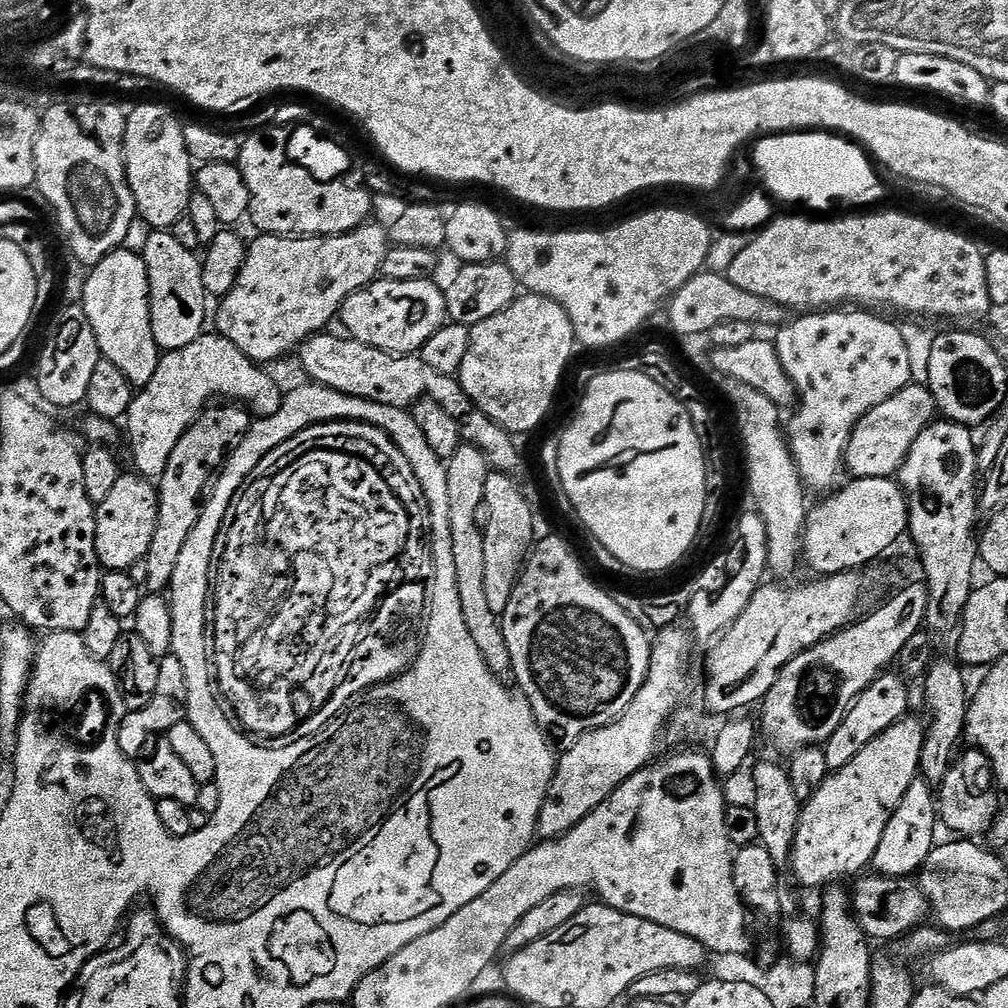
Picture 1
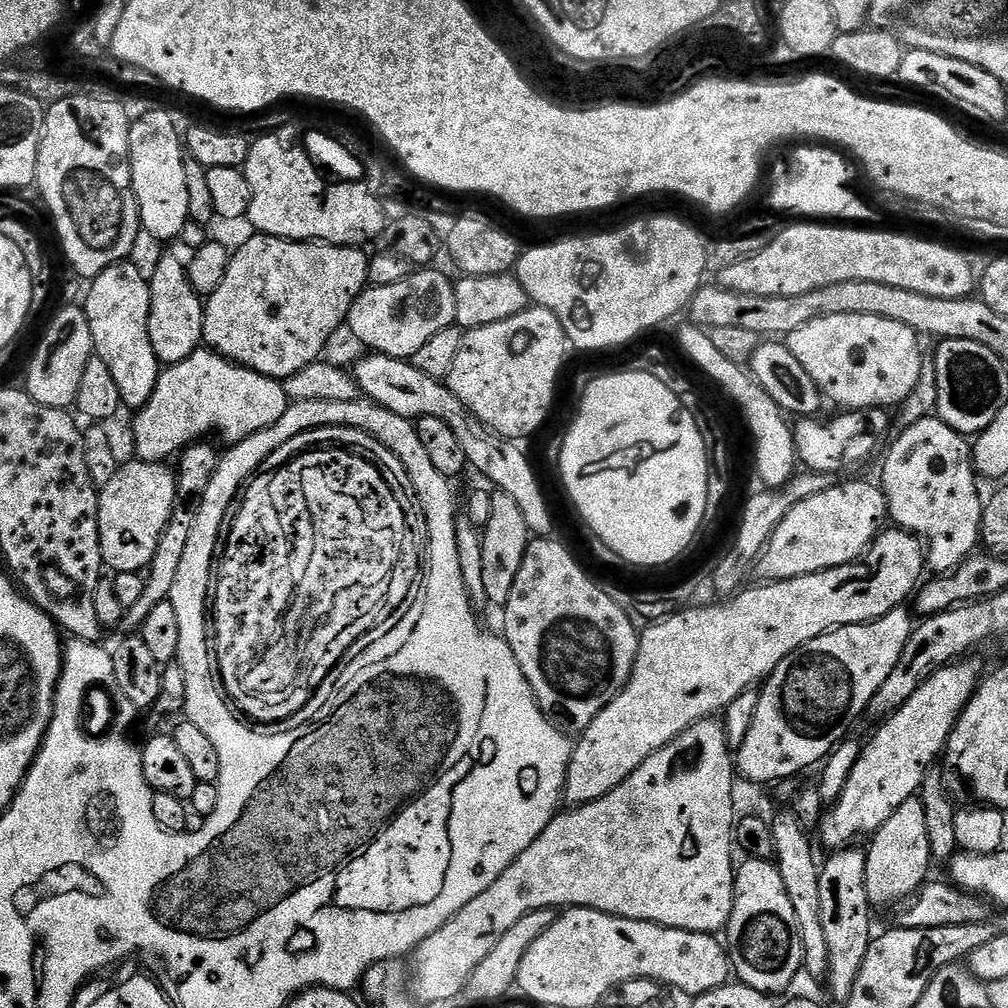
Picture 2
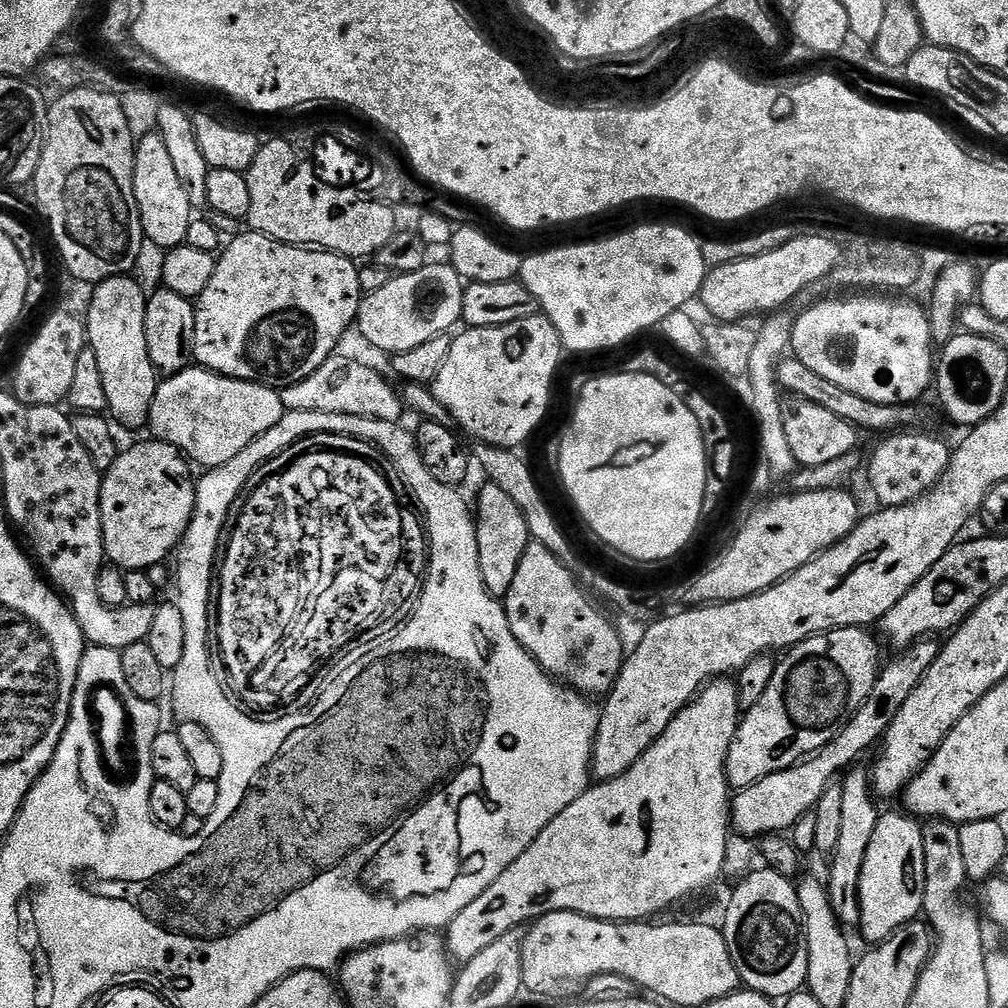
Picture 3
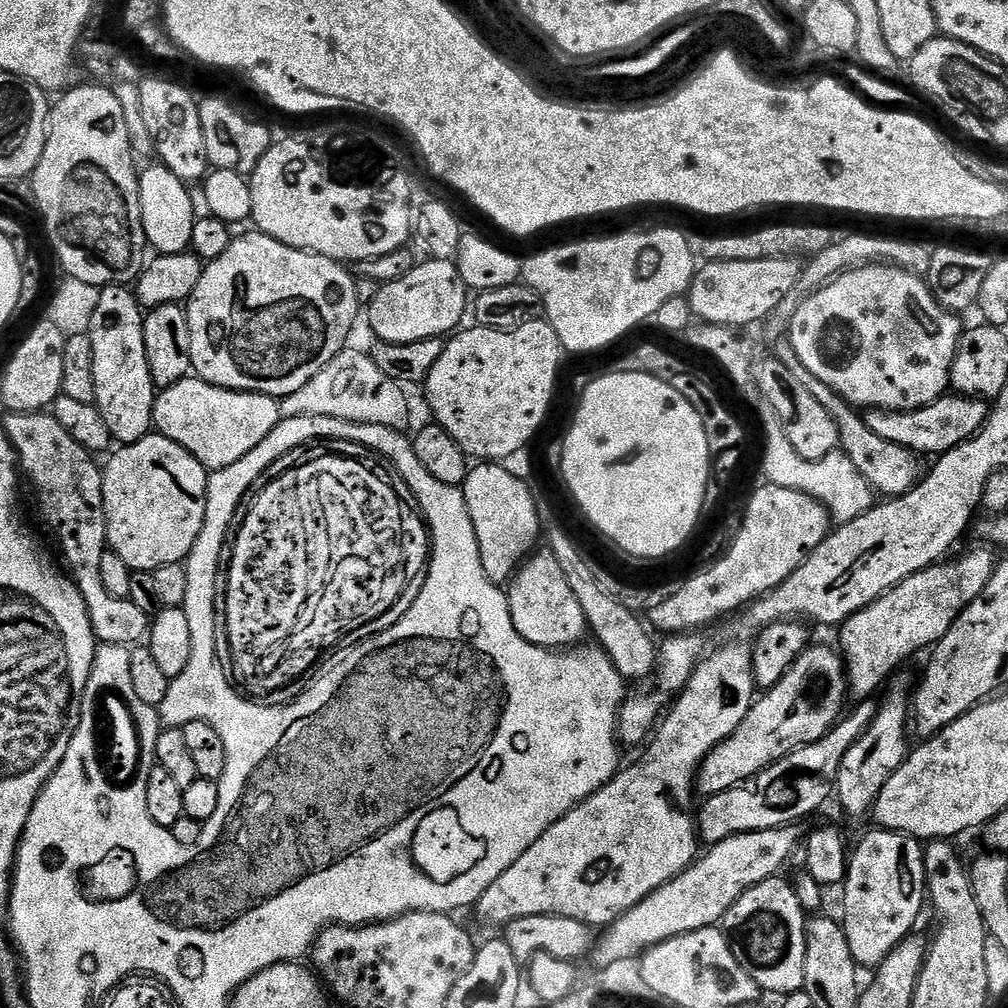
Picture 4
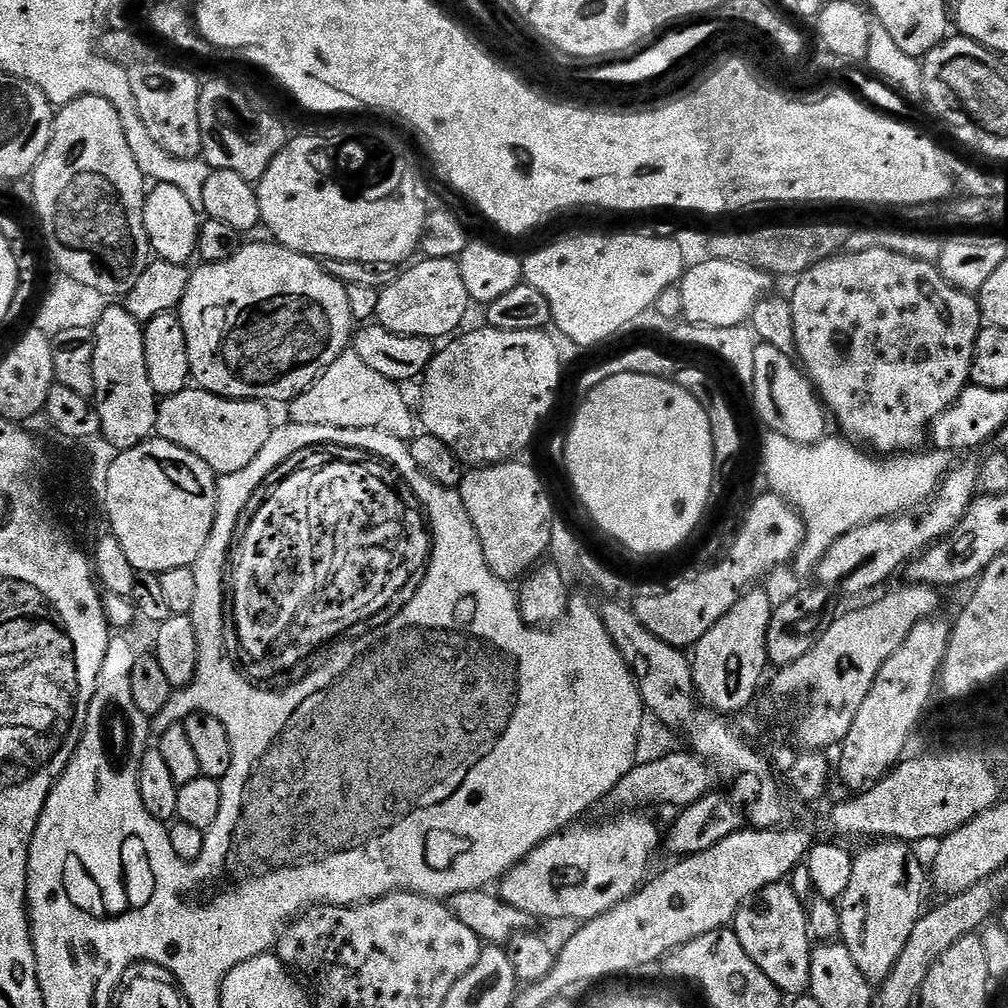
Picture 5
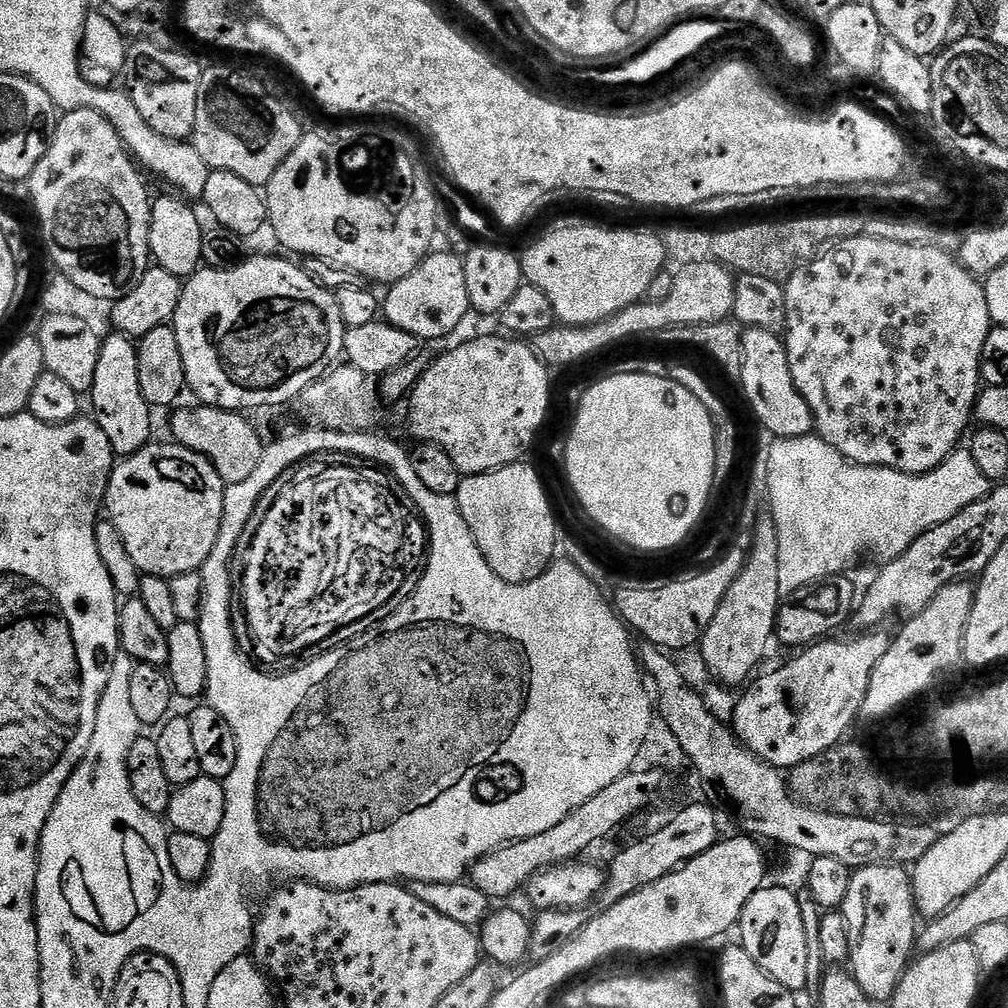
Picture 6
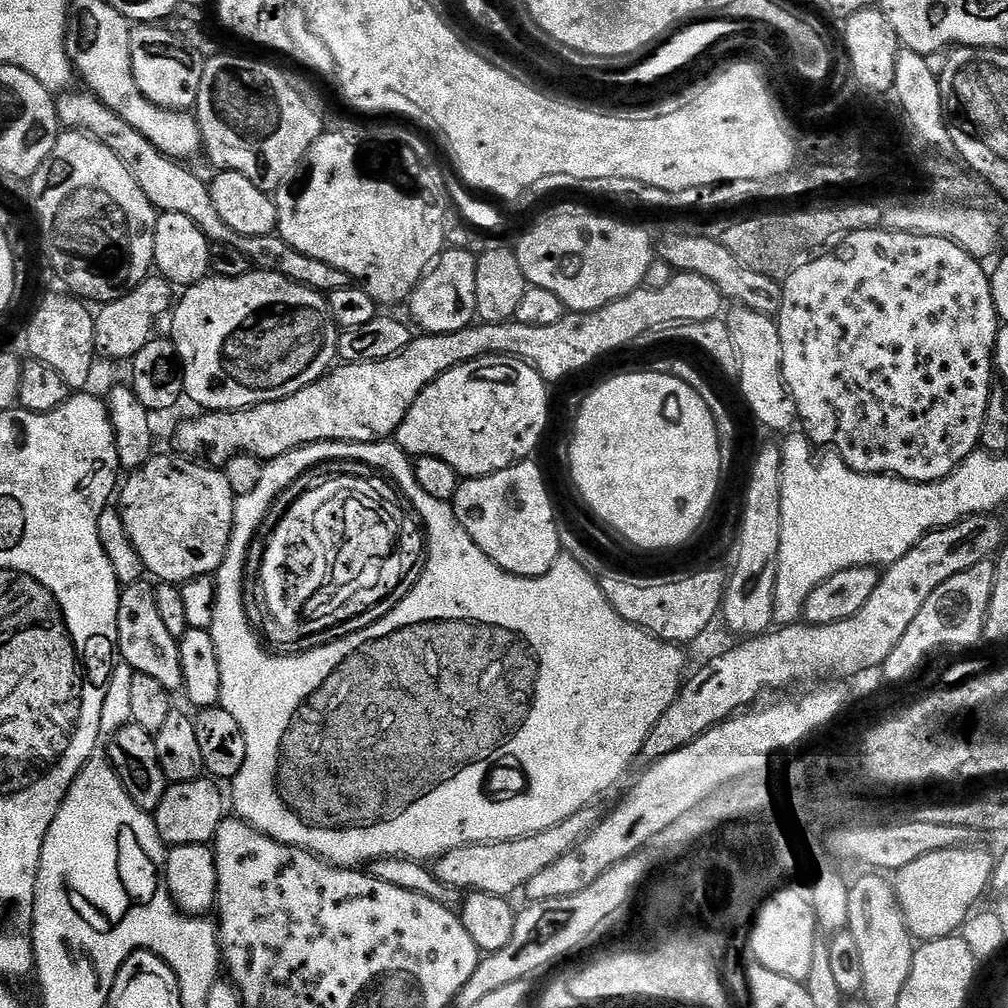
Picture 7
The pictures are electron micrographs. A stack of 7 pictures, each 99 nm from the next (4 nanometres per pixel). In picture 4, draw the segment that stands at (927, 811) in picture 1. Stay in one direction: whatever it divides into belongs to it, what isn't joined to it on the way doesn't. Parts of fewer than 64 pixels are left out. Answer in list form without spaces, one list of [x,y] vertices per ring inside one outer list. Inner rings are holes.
[[[871,830],[860,840],[860,845],[850,852],[848,875],[842,885],[844,891],[844,933],[850,942],[850,954],[854,954],[857,964],[864,970],[875,970],[881,962],[906,939],[913,935],[916,919],[924,908],[926,877],[924,875],[924,850],[921,841],[905,832],[885,832]]]

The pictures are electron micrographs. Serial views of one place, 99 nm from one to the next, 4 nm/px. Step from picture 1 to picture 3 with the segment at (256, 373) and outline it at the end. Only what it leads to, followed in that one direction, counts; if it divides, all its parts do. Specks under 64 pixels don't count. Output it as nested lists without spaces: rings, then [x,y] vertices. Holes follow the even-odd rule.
[[[189,366],[181,372],[171,373],[157,383],[146,428],[147,431],[152,431],[149,433],[155,439],[173,444],[188,457],[193,465],[201,464],[201,469],[207,470],[222,466],[230,462],[230,458],[242,454],[242,450],[246,450],[246,446],[250,446],[254,438],[266,434],[266,430],[270,430],[270,426],[275,426],[284,414],[285,408],[277,389],[267,384],[258,384],[254,380],[235,380],[229,376],[211,372],[209,368]]]

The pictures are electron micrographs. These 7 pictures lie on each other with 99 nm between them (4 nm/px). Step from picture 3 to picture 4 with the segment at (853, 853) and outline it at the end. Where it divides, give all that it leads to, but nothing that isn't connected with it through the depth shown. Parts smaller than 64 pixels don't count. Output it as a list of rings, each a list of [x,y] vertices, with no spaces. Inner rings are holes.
[[[896,678],[887,685],[883,693],[884,701],[879,701],[876,709],[876,717],[870,722],[868,729],[860,735],[858,742],[846,750],[842,762],[838,766],[835,799],[840,799],[844,812],[848,816],[867,817],[872,811],[878,794],[882,794],[882,786],[890,782],[890,774],[902,766],[902,762],[908,757],[910,743],[908,744],[908,732],[910,736],[910,688],[901,678]]]

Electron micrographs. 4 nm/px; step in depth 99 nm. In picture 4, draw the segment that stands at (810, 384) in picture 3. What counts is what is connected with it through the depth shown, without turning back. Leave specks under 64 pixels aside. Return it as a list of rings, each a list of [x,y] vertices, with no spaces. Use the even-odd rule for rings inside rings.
[[[945,394],[930,406],[909,412],[884,412],[880,408],[869,408],[863,413],[863,418],[866,426],[870,426],[874,434],[886,438],[886,442],[894,442],[917,454],[943,454],[954,450],[954,446],[966,442],[979,428],[983,428],[988,421],[989,411],[989,405],[979,398]]]

